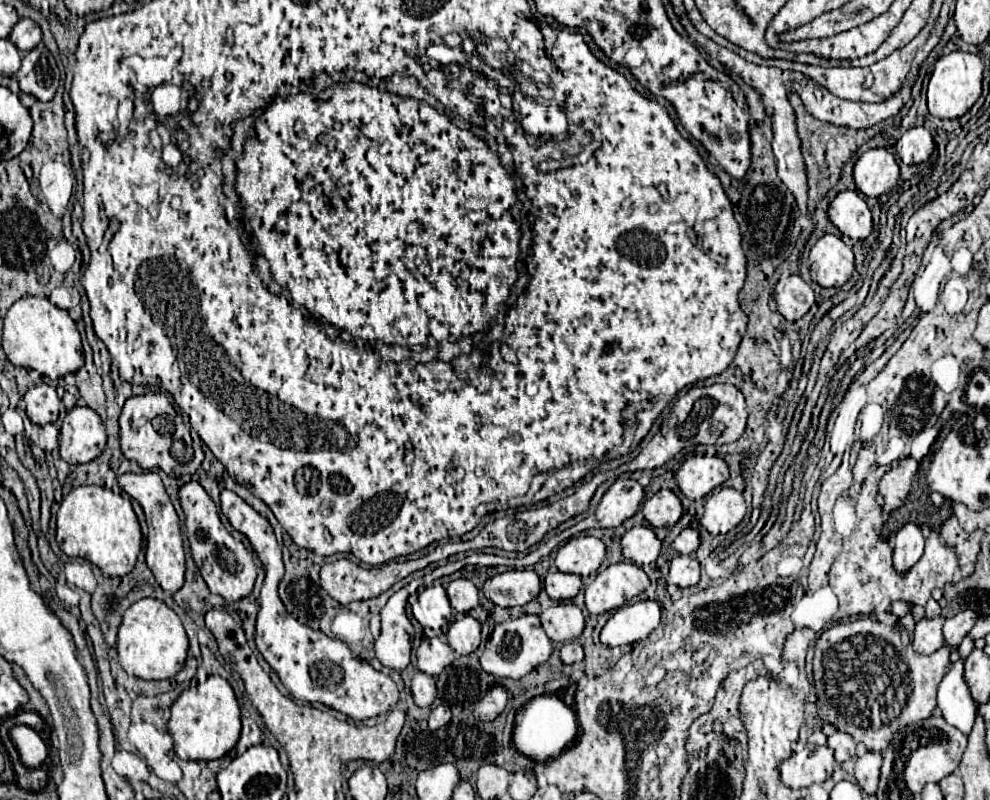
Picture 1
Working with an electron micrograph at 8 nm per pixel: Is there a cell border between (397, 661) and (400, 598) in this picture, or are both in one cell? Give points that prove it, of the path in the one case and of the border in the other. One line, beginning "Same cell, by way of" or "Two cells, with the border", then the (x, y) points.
Same cell, by way of (388, 630)

